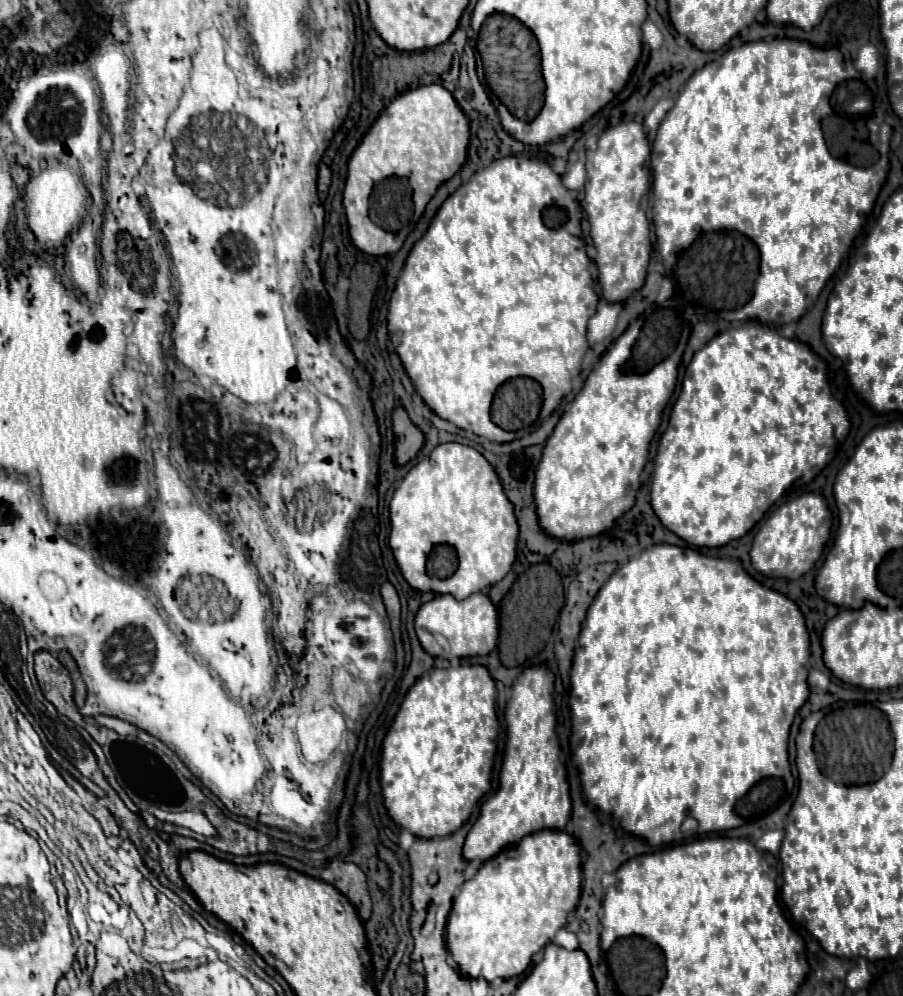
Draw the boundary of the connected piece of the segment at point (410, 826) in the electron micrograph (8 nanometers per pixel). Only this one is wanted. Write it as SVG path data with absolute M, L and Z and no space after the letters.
M463 663L460 667L452 667L452 669L432 669L428 673L428 677L418 679L410 691L406 693L394 723L390 725L384 743L382 743L382 761L380 761L380 787L382 787L382 797L384 797L384 805L388 809L388 815L392 817L392 821L396 825L400 825L402 829L408 829L414 837L422 837L422 839L434 839L434 837L444 837L454 833L456 829L460 829L466 819L472 813L472 807L478 803L478 799L490 789L490 773L492 773L492 761L494 761L494 753L496 753L496 745L494 739L498 735L498 719L496 719L496 711L494 711L494 697L496 697L496 687L492 687L494 681L488 675L488 671L480 665L472 665Z

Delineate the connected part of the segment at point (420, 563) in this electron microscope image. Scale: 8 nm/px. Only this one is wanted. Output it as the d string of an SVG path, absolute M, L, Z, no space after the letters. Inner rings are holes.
M460 443L438 445L408 471L392 495L390 523L394 561L408 585L418 591L466 599L498 583L516 557L518 525L512 503L506 499L490 463L476 449ZM434 545L452 545L456 551L458 569L448 579L432 579L426 573L428 553Z

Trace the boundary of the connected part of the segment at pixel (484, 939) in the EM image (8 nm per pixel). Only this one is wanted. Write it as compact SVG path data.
M538 831L526 835L518 847L506 849L500 855L488 859L478 873L464 881L454 897L448 923L446 923L446 949L454 959L458 971L466 979L512 979L526 971L532 955L550 943L558 929L566 925L566 917L574 911L580 897L580 847L564 831Z

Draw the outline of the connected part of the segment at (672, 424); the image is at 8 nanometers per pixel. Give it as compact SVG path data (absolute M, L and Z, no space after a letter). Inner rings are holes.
M748 321L744 325L732 327L730 331L724 331L720 335L716 335L712 341L708 341L700 351L694 353L694 359L690 361L684 377L686 379L682 383L682 393L676 399L672 413L670 413L668 429L662 433L660 443L658 443L658 453L656 453L656 461L654 461L654 473L652 473L650 503L652 503L656 517L662 521L662 525L666 529L670 529L672 533L676 533L678 537L682 537L688 545L722 547L728 541L744 537L764 517L768 507L774 505L784 493L788 493L792 485L798 479L802 479L804 473L810 471L810 475L816 475L822 469L822 465L826 465L826 457L830 461L836 453L836 445L848 435L850 421L848 421L848 415L842 404L832 397L832 393L828 389L824 361L816 353L812 353L812 349L808 345L804 345L800 341L784 339L774 329L760 325L758 321Z

